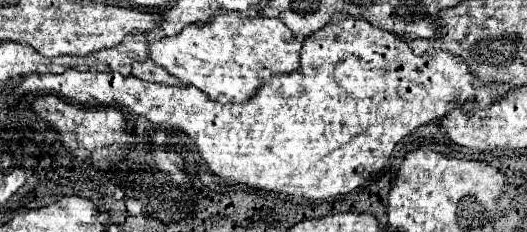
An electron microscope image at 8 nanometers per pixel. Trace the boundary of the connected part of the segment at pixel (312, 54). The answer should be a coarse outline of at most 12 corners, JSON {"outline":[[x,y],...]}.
{"outline":[[367,20],[247,104],[67,68],[17,94],[181,128],[213,174],[325,200],[411,130],[487,108],[449,52]]}

